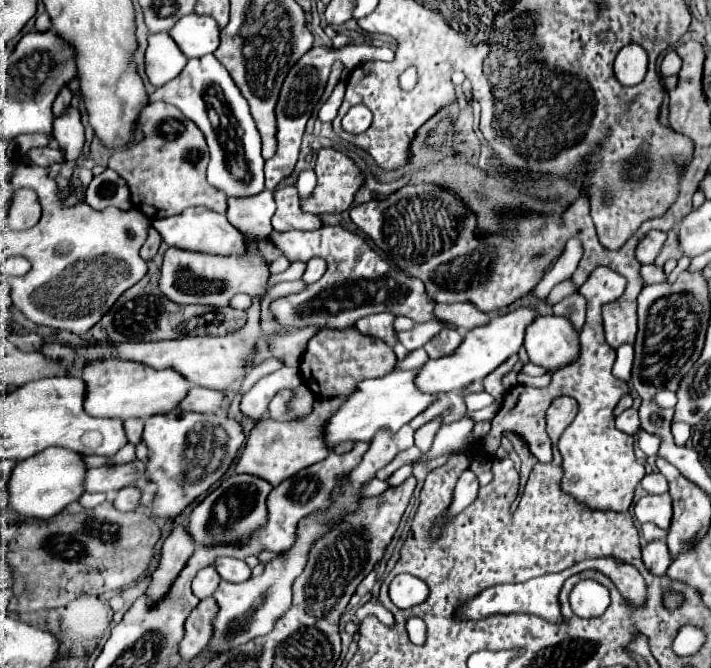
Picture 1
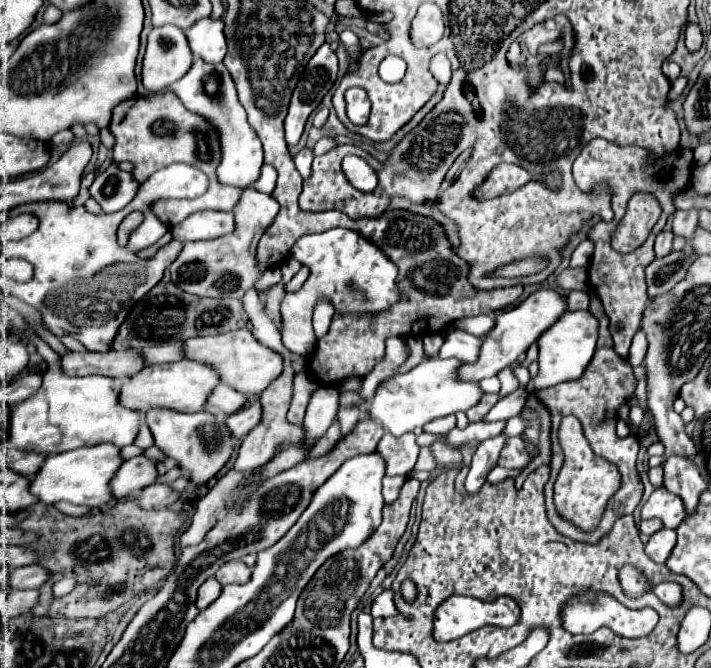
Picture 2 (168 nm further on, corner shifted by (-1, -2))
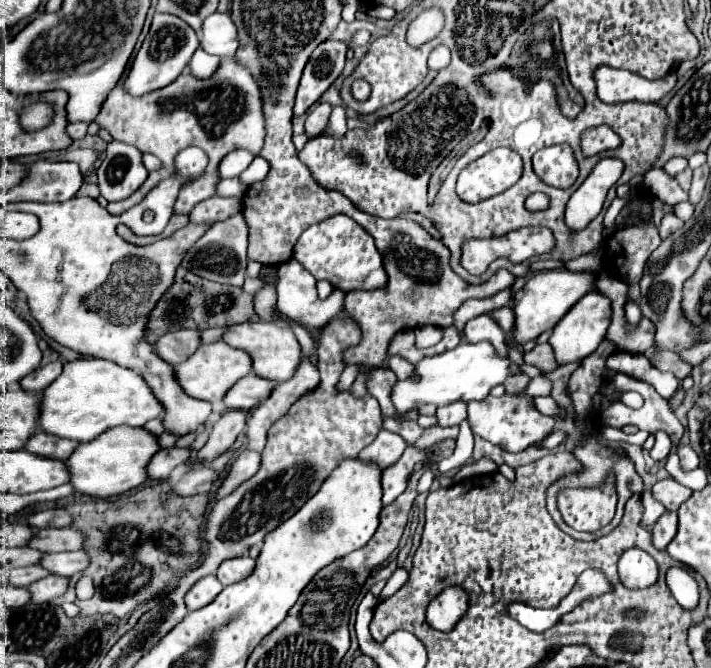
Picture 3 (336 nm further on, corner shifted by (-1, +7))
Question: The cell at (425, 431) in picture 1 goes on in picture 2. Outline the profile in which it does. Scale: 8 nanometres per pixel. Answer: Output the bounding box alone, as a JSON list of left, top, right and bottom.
[413,447,435,471]

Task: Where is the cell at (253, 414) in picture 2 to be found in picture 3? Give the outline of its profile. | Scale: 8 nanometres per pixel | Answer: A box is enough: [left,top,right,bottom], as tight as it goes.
[197,410,247,462]

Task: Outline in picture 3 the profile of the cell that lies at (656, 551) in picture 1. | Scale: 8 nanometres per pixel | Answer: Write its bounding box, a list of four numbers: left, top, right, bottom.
[653,512,677,550]

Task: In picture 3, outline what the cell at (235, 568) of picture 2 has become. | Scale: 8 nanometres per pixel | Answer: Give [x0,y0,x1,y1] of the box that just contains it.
[217,556,255,586]

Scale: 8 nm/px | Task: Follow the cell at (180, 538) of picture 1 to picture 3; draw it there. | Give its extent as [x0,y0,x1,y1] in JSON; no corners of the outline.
[215,450,259,500]

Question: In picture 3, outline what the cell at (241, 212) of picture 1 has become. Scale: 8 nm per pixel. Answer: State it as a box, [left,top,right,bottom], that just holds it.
[181,212,249,286]

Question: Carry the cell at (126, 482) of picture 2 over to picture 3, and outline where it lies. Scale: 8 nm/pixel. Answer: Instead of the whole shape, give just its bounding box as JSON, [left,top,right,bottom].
[147,448,189,480]

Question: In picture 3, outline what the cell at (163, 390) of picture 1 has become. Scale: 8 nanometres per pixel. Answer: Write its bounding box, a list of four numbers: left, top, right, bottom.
[173,342,251,404]

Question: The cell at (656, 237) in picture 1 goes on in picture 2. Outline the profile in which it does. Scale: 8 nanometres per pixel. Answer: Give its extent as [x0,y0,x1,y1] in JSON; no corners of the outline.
[655,231,673,257]

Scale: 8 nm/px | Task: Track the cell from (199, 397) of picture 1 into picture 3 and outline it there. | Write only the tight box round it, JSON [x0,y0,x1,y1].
[223,374,277,410]

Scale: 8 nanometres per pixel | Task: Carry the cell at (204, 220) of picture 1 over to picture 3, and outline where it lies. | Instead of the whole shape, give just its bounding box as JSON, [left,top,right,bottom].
[189,196,241,222]

